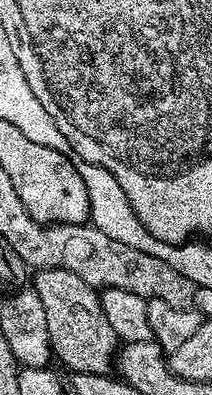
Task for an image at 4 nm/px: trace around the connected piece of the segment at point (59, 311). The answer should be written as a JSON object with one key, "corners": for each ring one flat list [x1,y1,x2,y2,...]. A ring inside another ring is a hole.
{"corners":[[39,269,34,272,33,281,34,277,33,289,45,305,54,358,60,359,71,373,108,374,107,366,110,363,112,366,117,359,117,340,105,321,100,292,68,271]]}

